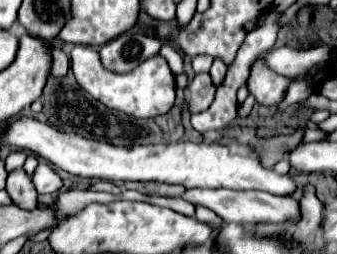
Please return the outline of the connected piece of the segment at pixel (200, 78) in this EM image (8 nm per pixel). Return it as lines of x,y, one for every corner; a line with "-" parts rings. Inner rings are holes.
207,72
197,74
191,84
189,84
189,92
191,92
191,100
189,100
189,110
195,112
203,112
209,108
209,104
213,102
215,96
215,86
211,82
211,76

